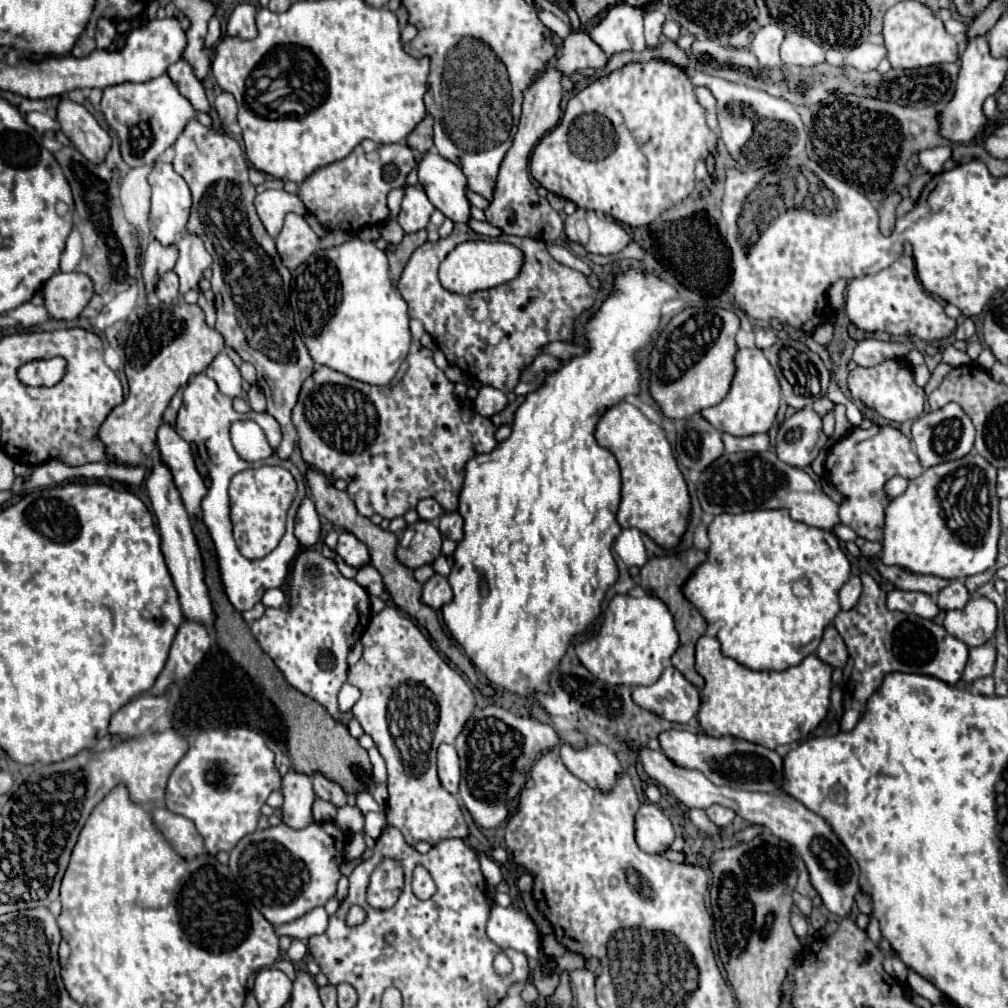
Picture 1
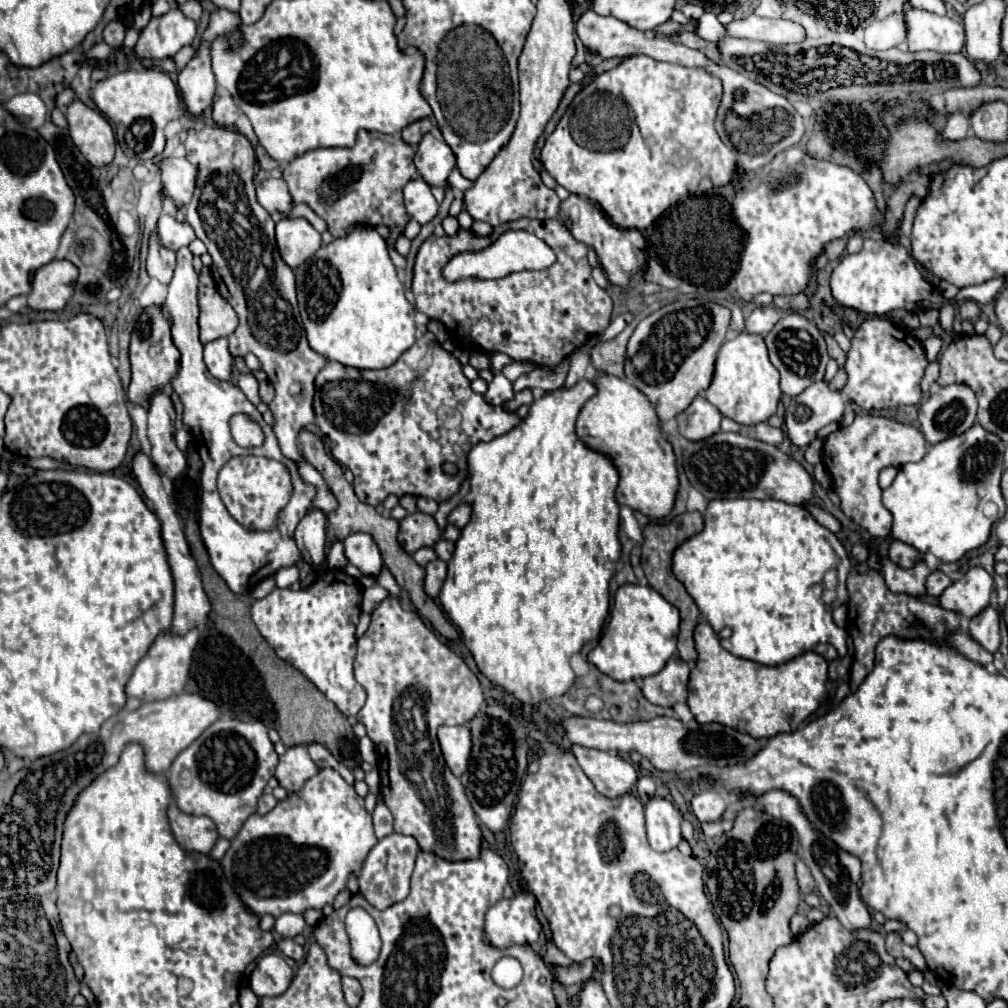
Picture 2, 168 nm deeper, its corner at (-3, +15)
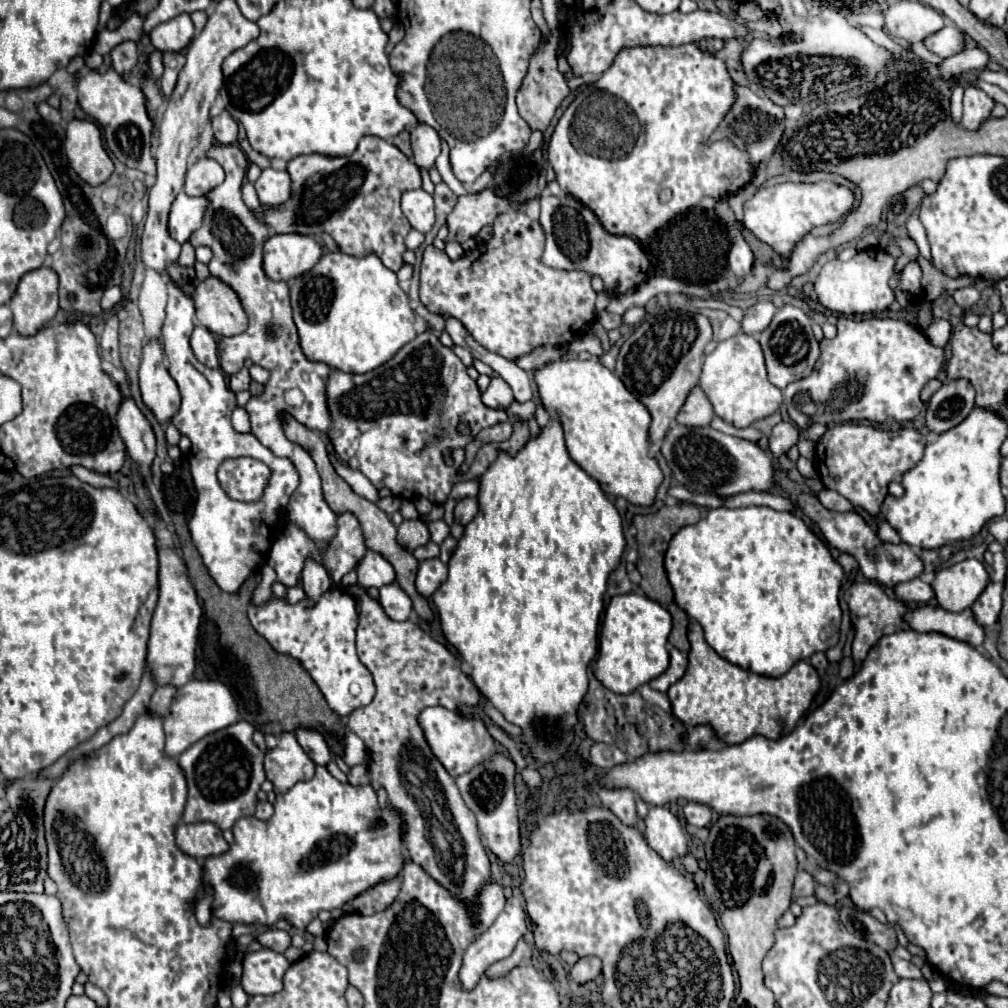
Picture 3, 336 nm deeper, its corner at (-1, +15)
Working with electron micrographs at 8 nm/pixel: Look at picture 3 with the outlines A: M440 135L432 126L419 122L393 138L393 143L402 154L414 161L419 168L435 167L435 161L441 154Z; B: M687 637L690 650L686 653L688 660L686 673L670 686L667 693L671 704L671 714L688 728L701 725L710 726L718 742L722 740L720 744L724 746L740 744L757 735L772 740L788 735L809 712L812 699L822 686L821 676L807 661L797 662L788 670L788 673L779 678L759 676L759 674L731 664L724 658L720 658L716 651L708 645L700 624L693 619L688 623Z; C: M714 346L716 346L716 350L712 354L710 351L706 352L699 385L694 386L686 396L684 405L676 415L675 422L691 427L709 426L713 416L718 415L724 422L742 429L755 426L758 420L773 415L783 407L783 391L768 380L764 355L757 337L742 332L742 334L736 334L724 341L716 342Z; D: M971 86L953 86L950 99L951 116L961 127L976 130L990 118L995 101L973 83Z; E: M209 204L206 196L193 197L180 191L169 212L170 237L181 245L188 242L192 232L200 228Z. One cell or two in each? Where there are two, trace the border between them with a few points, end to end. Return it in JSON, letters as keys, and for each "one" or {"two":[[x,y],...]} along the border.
{"A":{"two":[[408,129],[410,145],[413,160]]},"B":"one","C":{"two":[[699,384],[707,399],[715,414]]},"D":{"two":[[964,86],[962,91],[961,122]]},"E":"one"}

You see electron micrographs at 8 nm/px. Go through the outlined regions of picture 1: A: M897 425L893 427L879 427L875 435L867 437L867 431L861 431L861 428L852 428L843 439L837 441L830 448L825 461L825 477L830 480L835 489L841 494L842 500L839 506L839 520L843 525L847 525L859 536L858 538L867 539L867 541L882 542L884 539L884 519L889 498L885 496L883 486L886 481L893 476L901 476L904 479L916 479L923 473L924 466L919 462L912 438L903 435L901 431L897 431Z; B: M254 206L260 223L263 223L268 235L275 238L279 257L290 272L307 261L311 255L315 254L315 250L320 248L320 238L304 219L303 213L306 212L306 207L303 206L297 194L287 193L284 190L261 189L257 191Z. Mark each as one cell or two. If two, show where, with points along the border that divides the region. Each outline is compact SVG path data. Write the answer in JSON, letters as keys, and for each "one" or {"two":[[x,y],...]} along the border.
{"A":"one","B":{"two":[[302,214],[290,211],[284,217],[282,227],[276,238]]}}

